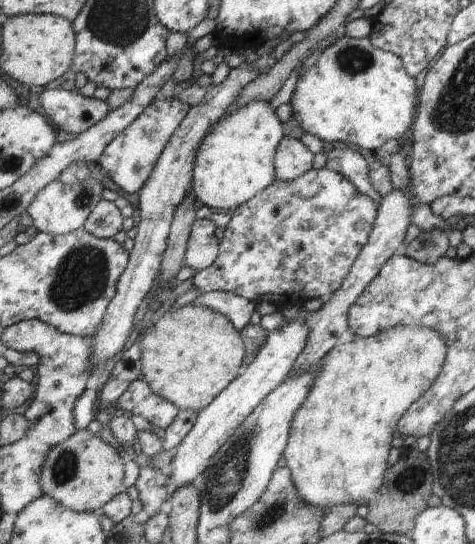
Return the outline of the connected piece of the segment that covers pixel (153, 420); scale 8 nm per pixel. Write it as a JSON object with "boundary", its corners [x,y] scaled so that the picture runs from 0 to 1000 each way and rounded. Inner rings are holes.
{"boundary":[[[286,697],[251,732],[244,752],[276,756],[278,761],[305,768],[320,785],[349,790],[377,763],[379,752],[318,715],[318,706]]]}

